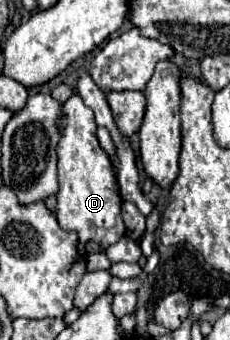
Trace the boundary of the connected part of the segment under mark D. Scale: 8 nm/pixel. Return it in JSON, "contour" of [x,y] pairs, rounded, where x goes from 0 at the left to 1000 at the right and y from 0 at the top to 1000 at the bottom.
{"contour":[[[326,274],[274,303],[274,350],[257,356],[265,415],[248,432],[257,456],[257,568],[248,568],[248,650],[265,674],[326,679],[343,709],[413,709],[439,726],[509,715],[543,691],[543,656],[526,638],[526,574],[474,456],[439,438],[413,385],[404,326],[370,315],[352,285]]]}

